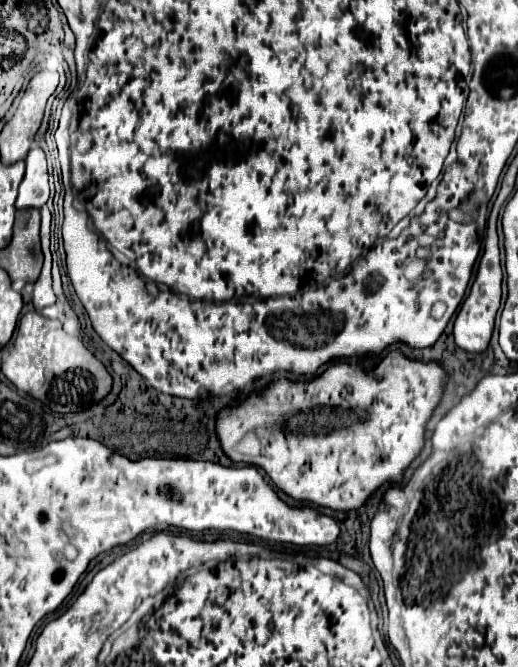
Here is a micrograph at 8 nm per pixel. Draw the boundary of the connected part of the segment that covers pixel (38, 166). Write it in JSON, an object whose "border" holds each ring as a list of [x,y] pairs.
{"border":[[[34,146],[26,156],[26,174],[18,190],[16,208],[42,208],[48,200],[48,162],[44,150]]]}

